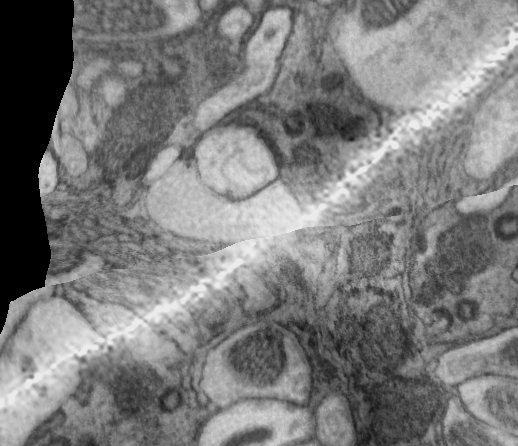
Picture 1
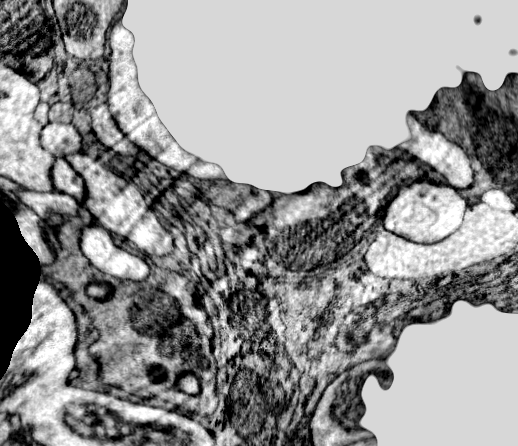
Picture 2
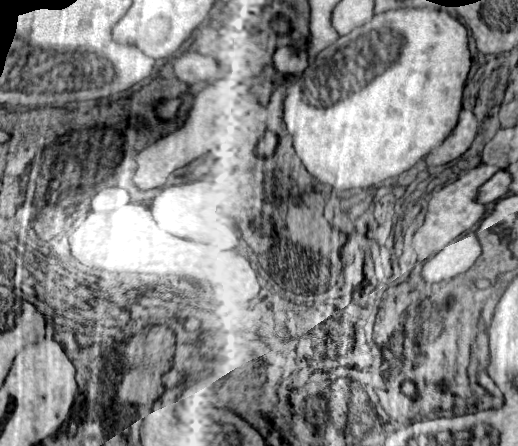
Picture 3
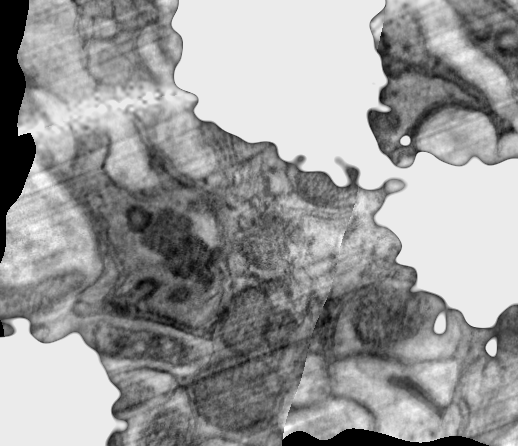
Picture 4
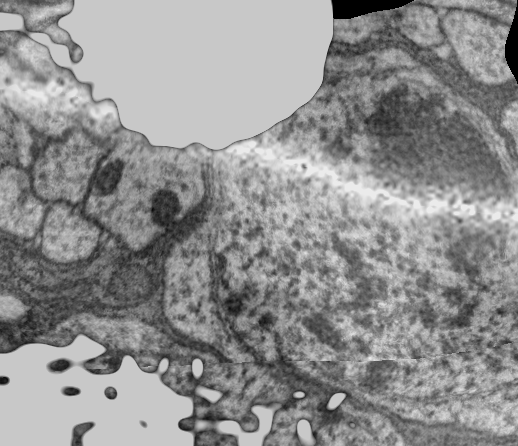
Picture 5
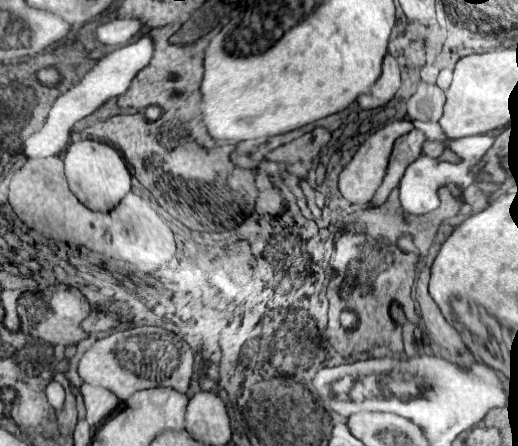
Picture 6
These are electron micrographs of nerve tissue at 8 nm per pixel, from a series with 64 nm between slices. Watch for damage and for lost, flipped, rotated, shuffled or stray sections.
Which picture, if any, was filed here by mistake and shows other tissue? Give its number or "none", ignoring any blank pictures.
5

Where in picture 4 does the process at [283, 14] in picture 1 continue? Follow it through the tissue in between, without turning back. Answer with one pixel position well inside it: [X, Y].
[444, 35]

